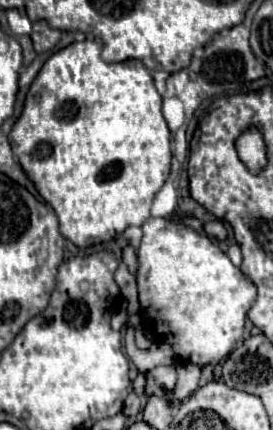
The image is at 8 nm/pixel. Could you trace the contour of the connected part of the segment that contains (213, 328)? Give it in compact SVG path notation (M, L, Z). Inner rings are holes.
M149 218L143 224L143 238L137 258L137 286L143 322L155 340L167 342L181 362L207 366L225 360L233 346L243 338L245 316L255 302L255 286L241 274L239 268L231 264L229 256L215 242L211 242L207 234L187 230L183 224L171 226L167 218Z

